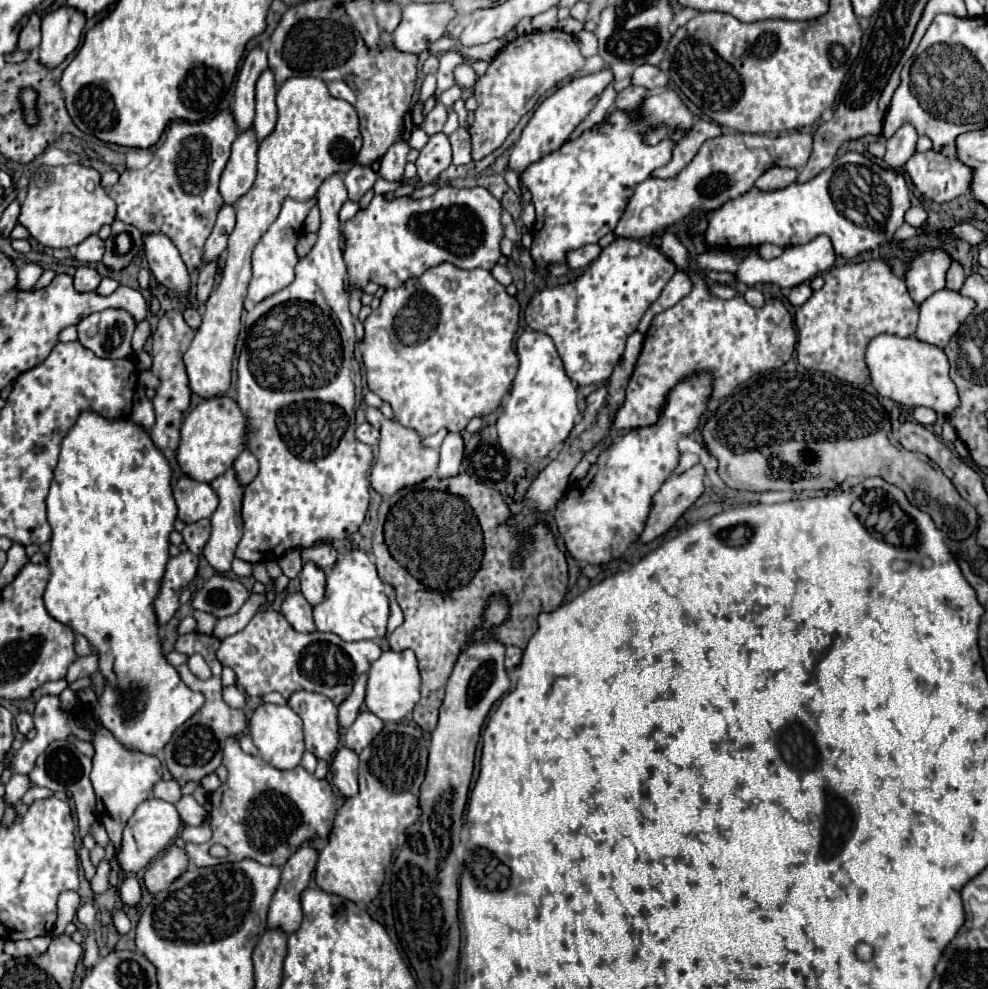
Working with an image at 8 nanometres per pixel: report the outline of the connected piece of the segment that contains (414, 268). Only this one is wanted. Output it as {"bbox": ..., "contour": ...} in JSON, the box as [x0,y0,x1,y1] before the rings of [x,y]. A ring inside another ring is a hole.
{"bbox":[342,186,504,292],"contour":[[[442,186],[434,196],[414,200],[410,196],[400,196],[394,200],[388,200],[384,194],[378,194],[372,198],[368,208],[358,210],[354,218],[350,218],[342,226],[344,234],[344,262],[348,268],[348,280],[344,282],[346,292],[364,290],[368,282],[376,282],[382,288],[398,288],[408,278],[418,278],[428,268],[438,266],[442,262],[450,262],[462,270],[474,270],[484,268],[492,270],[500,252],[500,240],[504,236],[504,226],[500,222],[502,206],[488,194],[488,190],[476,186],[476,188],[454,188],[454,186]]]}

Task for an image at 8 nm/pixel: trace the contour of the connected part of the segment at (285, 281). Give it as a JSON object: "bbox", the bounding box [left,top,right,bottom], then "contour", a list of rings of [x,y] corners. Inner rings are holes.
{"bbox":[248,198,316,302],"contour":[[[292,198],[284,200],[278,218],[264,232],[264,236],[260,238],[260,242],[256,244],[254,254],[252,254],[252,280],[248,284],[248,298],[252,302],[260,302],[260,300],[268,298],[270,294],[282,290],[284,286],[288,286],[294,280],[294,266],[298,262],[294,246],[296,246],[298,236],[302,232],[302,224],[304,224],[306,214],[314,206],[316,206],[316,198],[304,200],[304,202],[298,202],[298,200],[292,200]]]}

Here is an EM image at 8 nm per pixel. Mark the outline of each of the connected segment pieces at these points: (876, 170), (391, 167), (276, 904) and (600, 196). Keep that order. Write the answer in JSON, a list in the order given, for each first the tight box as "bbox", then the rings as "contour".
[{"bbox":[702,152,910,260],"contour":[[[846,152],[836,158],[836,164],[820,172],[816,178],[800,184],[794,182],[782,190],[770,190],[764,192],[760,188],[750,188],[746,194],[726,200],[720,208],[710,210],[706,214],[708,228],[702,234],[704,242],[710,246],[718,246],[722,250],[744,250],[744,248],[758,248],[764,242],[776,244],[780,248],[804,244],[812,240],[816,234],[826,234],[832,240],[836,256],[842,256],[844,260],[852,260],[864,252],[878,250],[882,244],[888,244],[894,238],[896,230],[904,224],[904,214],[910,208],[910,196],[906,180],[896,170],[884,170],[872,160],[868,160],[860,152]]]},{"bbox":[378,140,410,182],"contour":[[[400,140],[400,142],[392,144],[392,146],[388,148],[388,152],[382,156],[378,174],[380,174],[384,180],[390,180],[390,182],[392,182],[392,180],[402,180],[408,152],[410,152],[408,142]]]},{"bbox":[268,842,318,934],"contour":[[[304,842],[282,866],[280,886],[274,892],[270,912],[268,912],[268,926],[280,926],[286,934],[298,930],[302,920],[300,908],[300,892],[308,886],[310,876],[316,866],[318,852],[310,842]]]},{"bbox":[520,90,694,266],"contour":[[[666,90],[660,96],[654,96],[654,94],[648,96],[640,110],[640,116],[634,118],[624,112],[614,112],[606,126],[594,126],[592,130],[586,130],[578,140],[568,142],[560,150],[530,164],[520,174],[520,180],[532,192],[532,204],[536,206],[536,216],[538,216],[534,224],[534,242],[532,242],[532,258],[536,260],[536,264],[546,266],[548,262],[564,262],[566,250],[574,250],[584,244],[594,244],[608,232],[614,232],[616,222],[620,220],[620,214],[624,212],[624,206],[632,196],[632,190],[636,188],[636,184],[646,180],[652,174],[652,170],[666,166],[672,158],[674,144],[670,140],[664,140],[656,146],[646,146],[642,142],[642,132],[658,124],[690,130],[692,122],[694,122],[694,116],[682,104],[678,94],[672,90]]]}]

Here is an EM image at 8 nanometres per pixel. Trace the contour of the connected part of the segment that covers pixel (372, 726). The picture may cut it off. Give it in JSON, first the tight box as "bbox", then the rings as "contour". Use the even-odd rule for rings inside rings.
{"bbox":[344,710,384,752],"contour":[[[364,710],[358,714],[356,722],[346,730],[344,744],[360,752],[364,746],[368,746],[368,742],[372,742],[372,738],[382,730],[382,726],[384,722],[376,714],[372,714],[370,710]]]}

